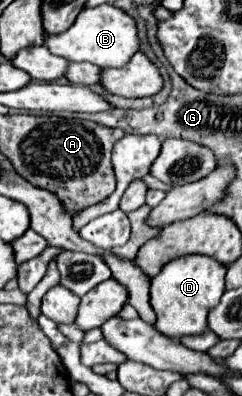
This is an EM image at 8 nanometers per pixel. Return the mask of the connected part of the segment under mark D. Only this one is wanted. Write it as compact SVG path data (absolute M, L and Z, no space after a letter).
M204 254L180 256L170 260L150 280L150 304L156 312L156 330L168 338L180 338L184 334L200 334L208 330L206 316L212 306L220 302L224 294L226 266Z

